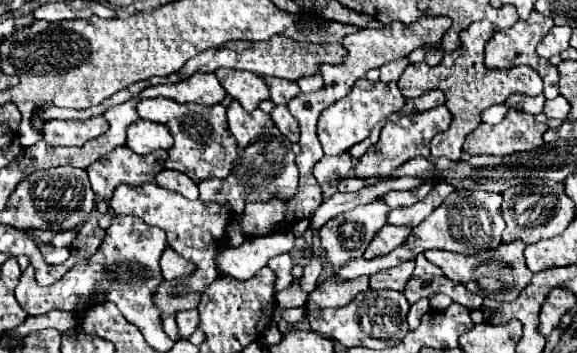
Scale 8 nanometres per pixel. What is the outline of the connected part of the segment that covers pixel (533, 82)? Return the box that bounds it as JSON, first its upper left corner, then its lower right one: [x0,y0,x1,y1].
[397,21,543,161]

